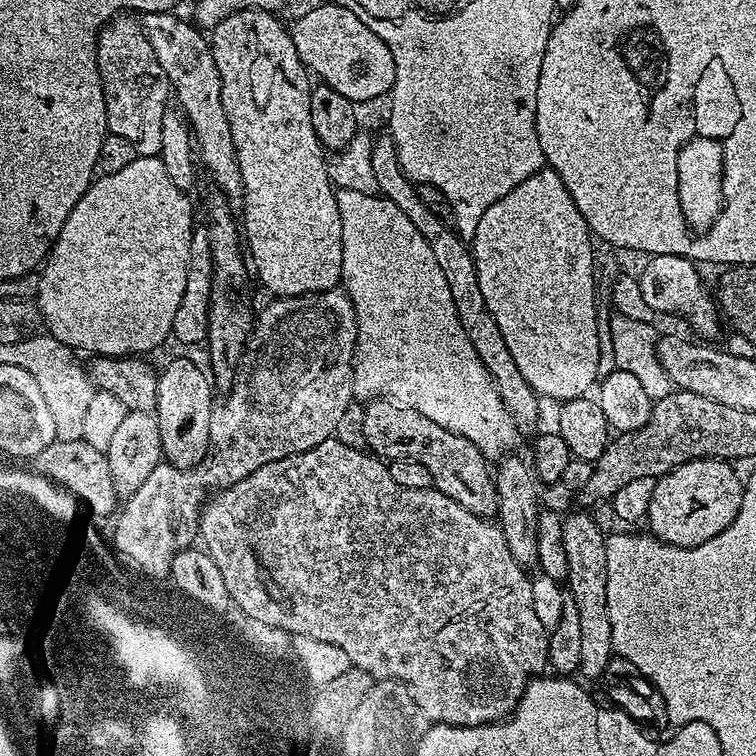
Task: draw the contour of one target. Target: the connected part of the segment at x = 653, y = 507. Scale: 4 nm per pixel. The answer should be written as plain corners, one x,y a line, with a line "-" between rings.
691,460
659,477
646,517
646,524
652,527
649,528
651,535
679,548
693,548
722,534
722,530
726,530
726,526
730,526
730,522
734,522
734,518
740,513
744,497
742,476
740,480
739,474
732,468
735,467
726,460

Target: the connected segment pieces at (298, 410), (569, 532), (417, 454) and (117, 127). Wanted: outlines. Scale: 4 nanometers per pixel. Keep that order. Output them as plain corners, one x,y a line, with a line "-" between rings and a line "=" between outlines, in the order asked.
343,287
309,296
282,296
259,309
248,336
248,347
238,361
236,381
227,389
224,401
210,414
214,446
208,447
202,462
202,480
218,482
221,490
242,482
266,462
278,462
287,456
302,454
337,435
336,427
344,420
348,407
354,404
352,368
355,358
355,308
=
572,512
562,520
562,544
566,546
568,563
567,595
578,606
578,619
582,629
579,675
599,681
614,655
610,638
610,610
606,606
606,532
603,532
584,512
=
368,402
363,408
360,428
369,444
367,447
373,453
383,454
389,461
408,459
421,463
430,474
432,487
446,494
446,498
454,498
458,506
466,506
466,510
475,516
492,518
497,515
499,498
496,496
494,472
490,461
480,453
478,446
474,446
474,442
466,442
464,436
438,426
438,422
430,422
430,418
418,414
418,410
393,406
388,402
=
120,14
104,24
96,37
96,65
106,102
109,133
126,138
137,156
159,156
162,118
170,110
170,87
139,19

